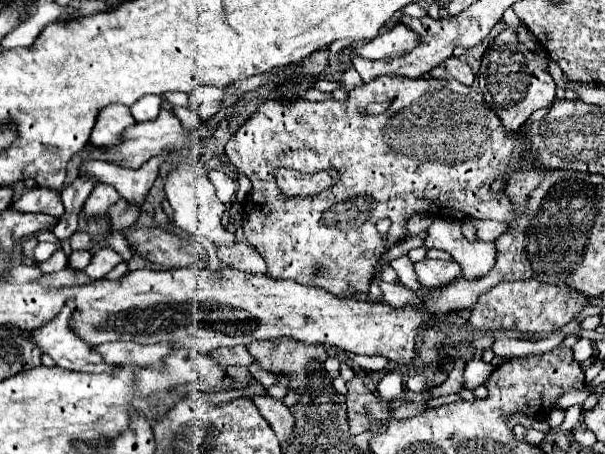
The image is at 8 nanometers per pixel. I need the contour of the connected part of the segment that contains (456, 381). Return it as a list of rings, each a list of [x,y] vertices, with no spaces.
[[[461,359],[454,360],[453,370],[448,374],[448,379],[439,386],[428,391],[431,396],[446,396],[452,393],[459,393],[463,389],[462,376],[465,364]]]

